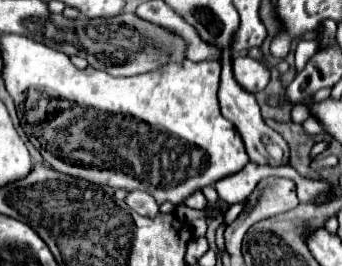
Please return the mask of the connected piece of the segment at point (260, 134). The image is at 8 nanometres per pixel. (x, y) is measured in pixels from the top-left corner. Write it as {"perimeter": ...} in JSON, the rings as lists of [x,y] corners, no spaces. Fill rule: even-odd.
{"perimeter":[[[223,52],[221,66],[223,66],[223,70],[221,70],[221,88],[219,88],[221,114],[227,120],[231,120],[235,124],[235,128],[239,130],[251,162],[263,164],[263,166],[265,164],[267,166],[285,166],[285,164],[289,164],[289,146],[287,146],[287,142],[273,128],[269,128],[263,122],[261,112],[259,112],[259,104],[257,104],[255,96],[249,94],[249,92],[245,92],[241,86],[237,86],[235,78],[233,78],[233,72],[231,72],[231,54],[229,52]]]}

